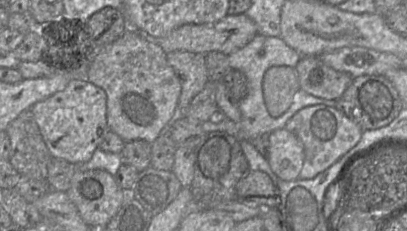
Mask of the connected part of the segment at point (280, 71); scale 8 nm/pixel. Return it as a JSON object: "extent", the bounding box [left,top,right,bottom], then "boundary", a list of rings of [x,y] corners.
{"extent":[263,66,301,117],"boundary":[[[273,66],[264,76],[263,92],[269,113],[273,117],[283,115],[292,105],[301,89],[297,69],[291,66]]]}

